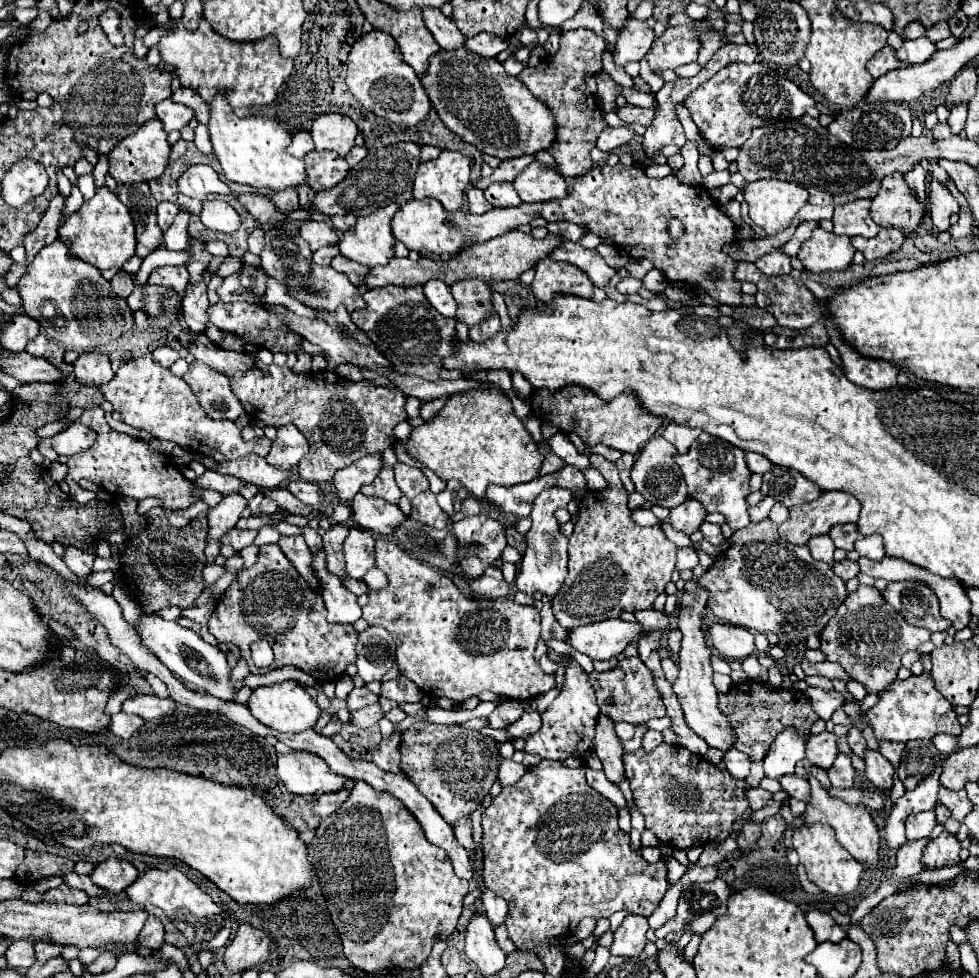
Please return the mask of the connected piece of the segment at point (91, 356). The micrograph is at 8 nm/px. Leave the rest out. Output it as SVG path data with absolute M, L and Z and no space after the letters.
M85 351L79 355L75 361L75 379L81 381L83 385L101 385L113 379L113 369L111 369L111 359L107 353L99 351Z

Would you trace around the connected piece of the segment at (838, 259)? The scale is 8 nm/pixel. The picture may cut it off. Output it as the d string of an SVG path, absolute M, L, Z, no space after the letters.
M817 227L813 235L801 245L799 261L807 271L841 271L847 269L853 261L855 249L849 243L849 237L835 235Z

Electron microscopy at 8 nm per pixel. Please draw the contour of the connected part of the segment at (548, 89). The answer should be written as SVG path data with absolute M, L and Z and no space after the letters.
M575 29L561 33L561 47L551 58L543 59L535 67L525 67L519 73L519 81L527 85L527 89L545 103L555 117L555 143L549 147L549 153L557 161L557 169L565 177L579 177L593 167L589 151L595 147L597 135L605 127L603 111L599 103L595 103L593 93L587 91L583 73L597 73L601 69L601 53L605 49L605 41L589 29Z

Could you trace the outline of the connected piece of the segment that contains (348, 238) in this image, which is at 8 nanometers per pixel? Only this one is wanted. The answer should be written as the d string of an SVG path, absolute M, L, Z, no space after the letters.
M391 203L367 217L357 217L355 227L345 231L339 241L341 255L367 267L385 265L393 257L395 239L391 235L391 217L395 211L397 205Z

